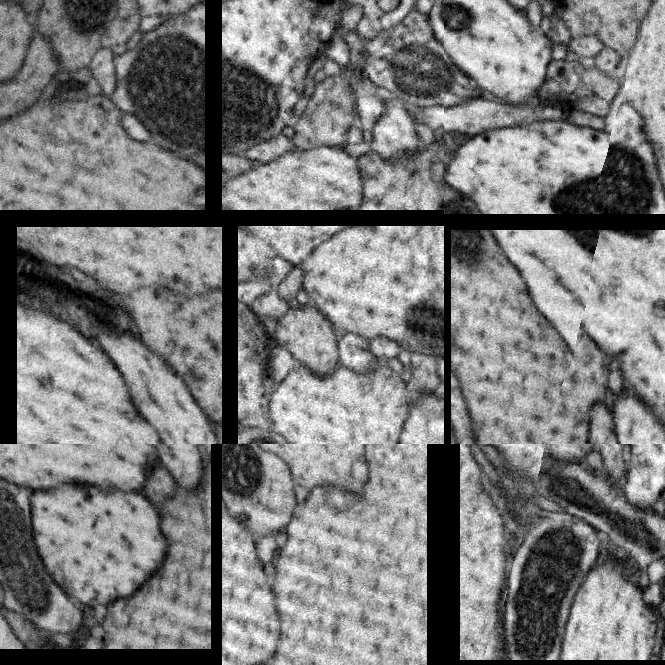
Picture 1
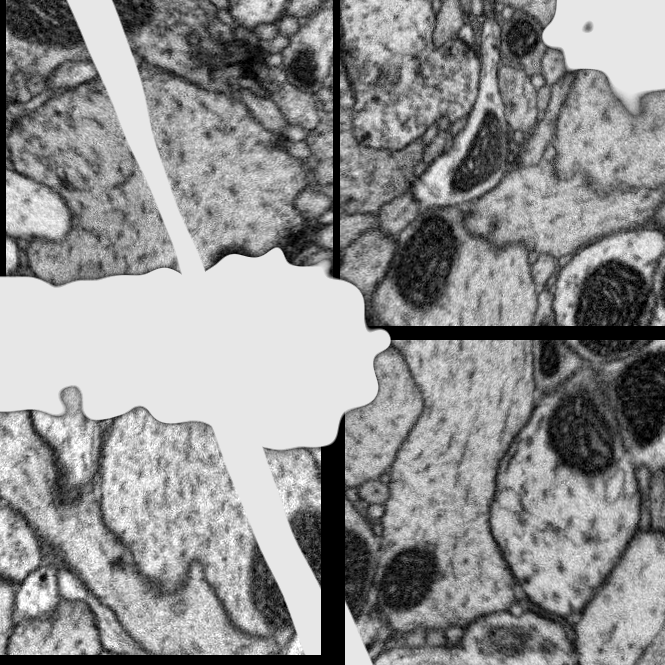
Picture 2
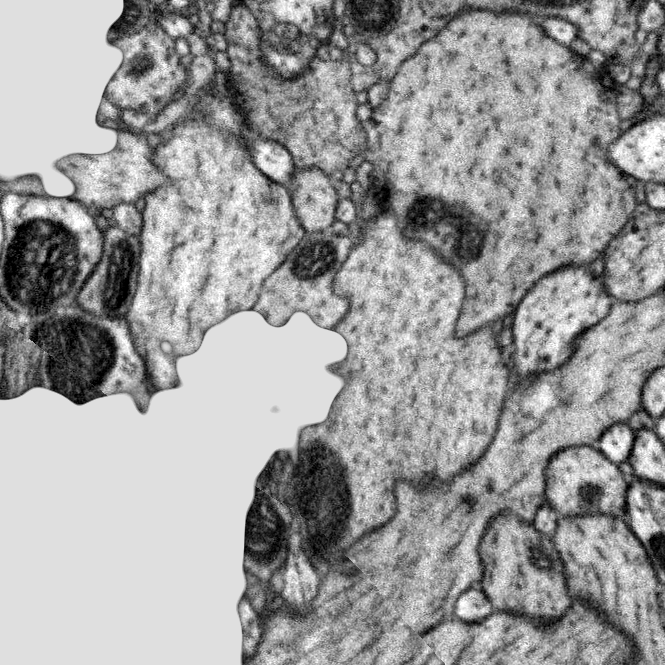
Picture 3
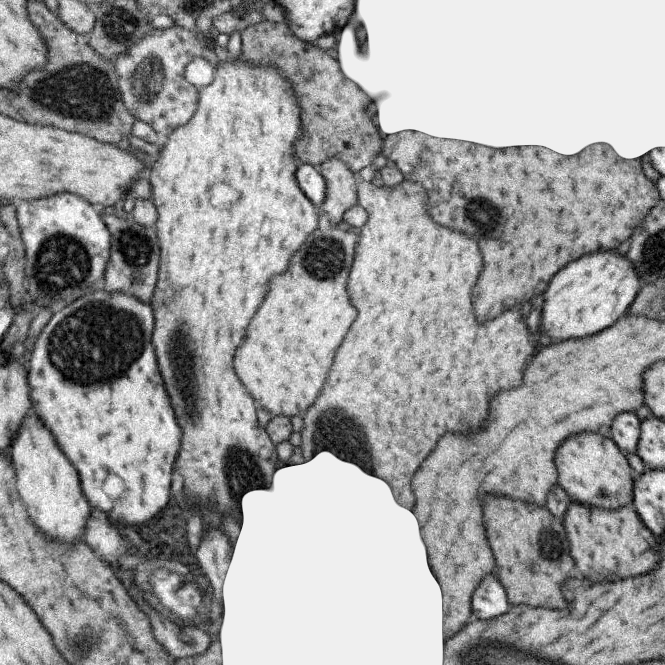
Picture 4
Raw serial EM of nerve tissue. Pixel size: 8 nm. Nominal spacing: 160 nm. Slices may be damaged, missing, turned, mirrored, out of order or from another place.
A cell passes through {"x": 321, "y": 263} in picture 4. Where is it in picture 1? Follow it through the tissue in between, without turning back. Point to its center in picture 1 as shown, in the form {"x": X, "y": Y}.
{"x": 348, "y": 423}

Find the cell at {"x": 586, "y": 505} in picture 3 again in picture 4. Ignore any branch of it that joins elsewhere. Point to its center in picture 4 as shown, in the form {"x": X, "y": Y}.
{"x": 591, "y": 468}

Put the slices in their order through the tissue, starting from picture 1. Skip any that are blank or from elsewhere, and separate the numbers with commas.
1, 2, 3, 4

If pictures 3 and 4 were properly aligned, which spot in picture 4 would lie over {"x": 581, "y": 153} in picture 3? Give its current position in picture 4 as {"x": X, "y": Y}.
{"x": 590, "y": 160}

